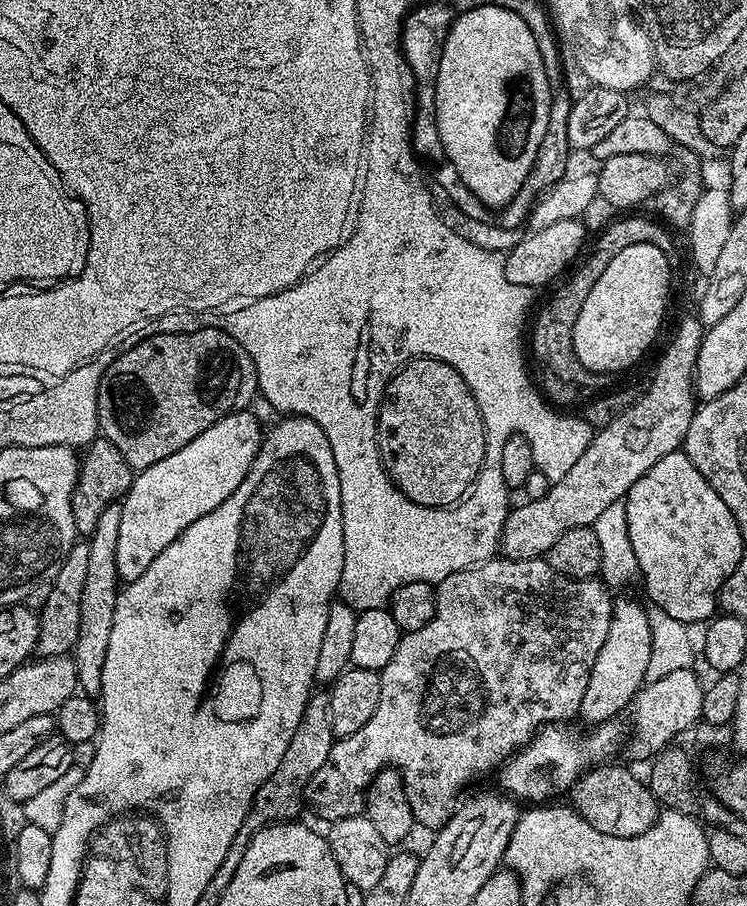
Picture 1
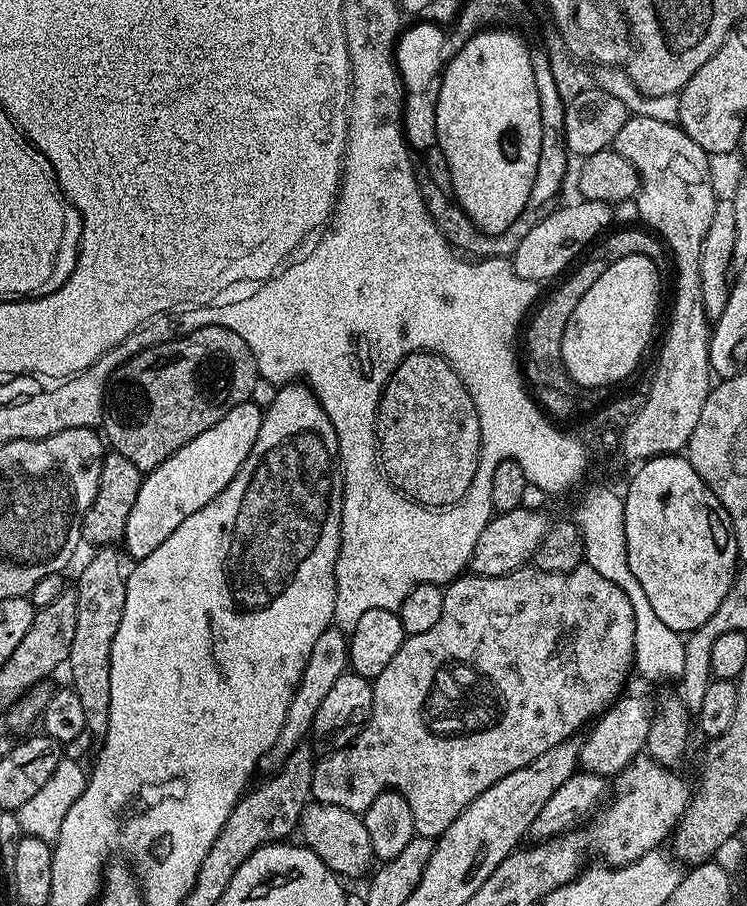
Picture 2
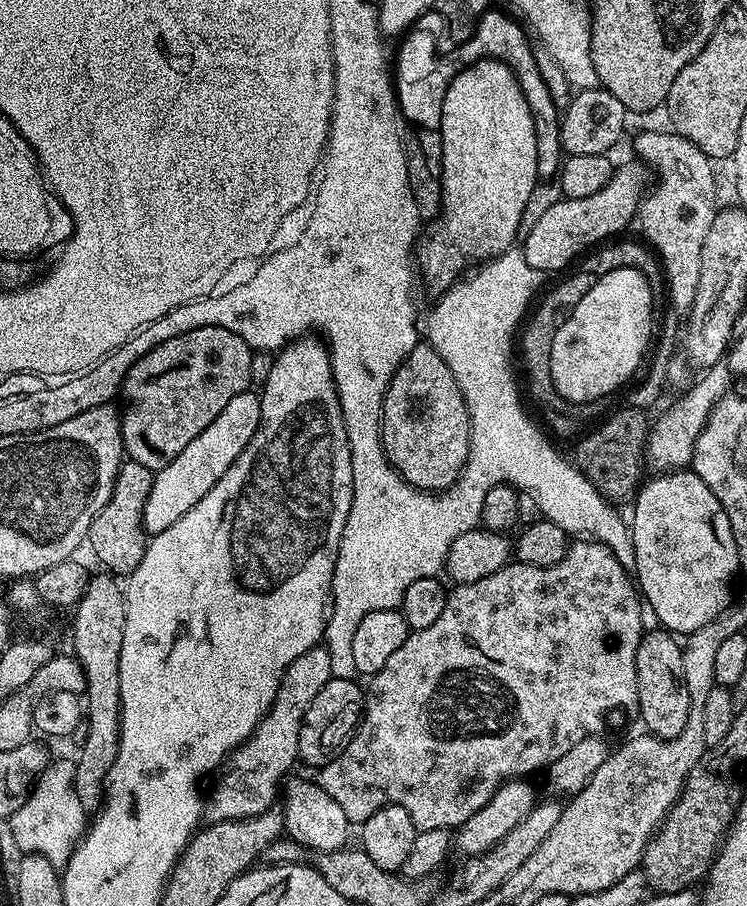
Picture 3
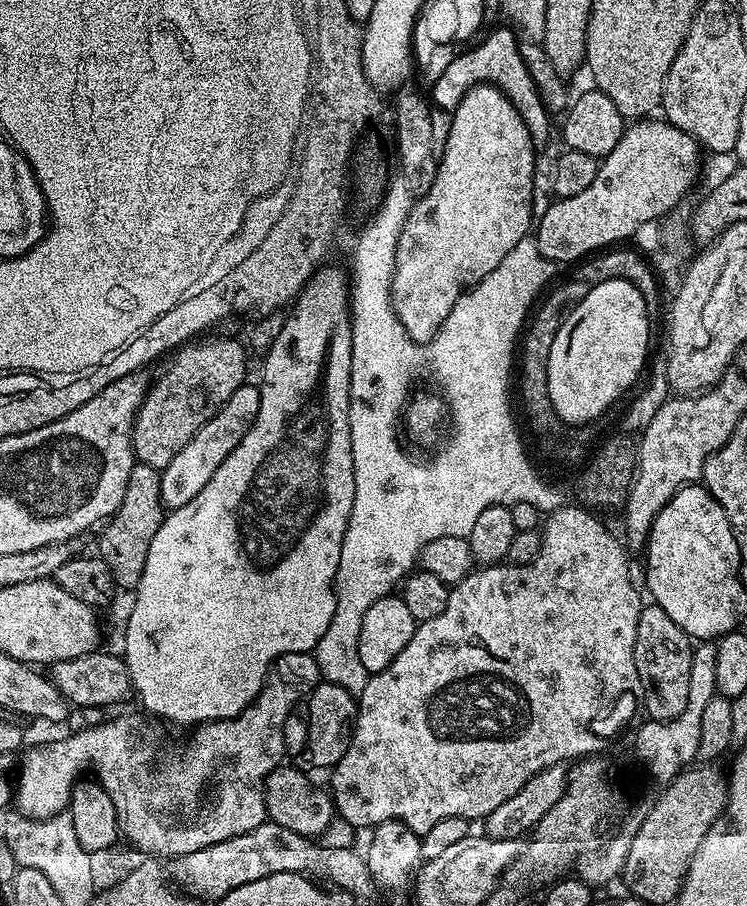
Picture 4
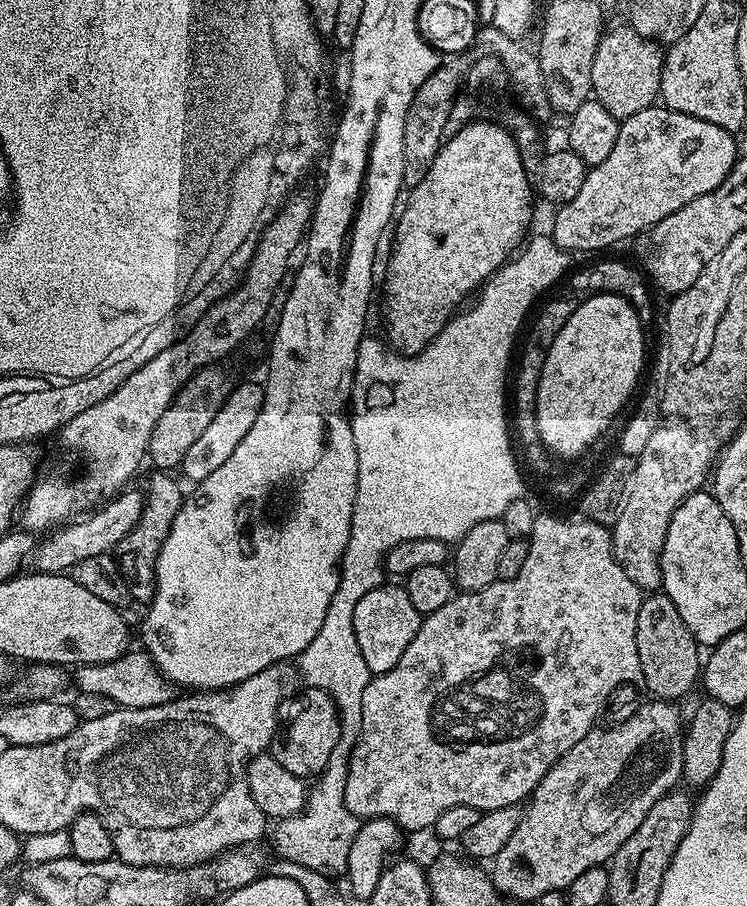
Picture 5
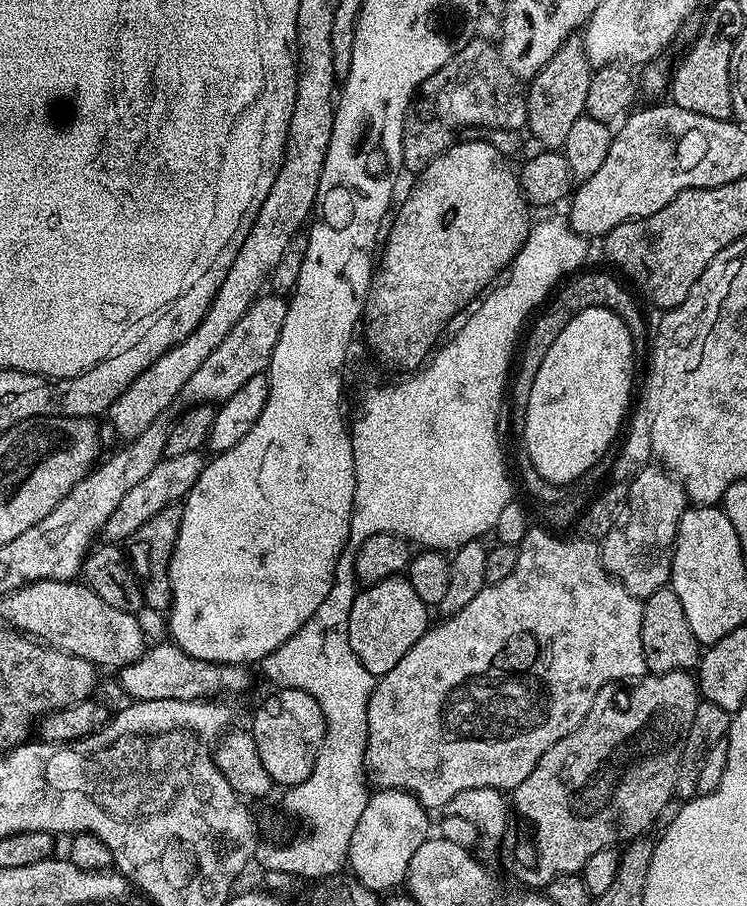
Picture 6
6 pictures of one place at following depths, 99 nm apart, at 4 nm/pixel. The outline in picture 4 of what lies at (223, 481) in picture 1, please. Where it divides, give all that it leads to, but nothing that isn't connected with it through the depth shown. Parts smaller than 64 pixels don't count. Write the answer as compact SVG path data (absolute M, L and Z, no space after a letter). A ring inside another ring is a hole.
M245 382L238 386L238 390L234 390L234 394L230 394L230 402L226 402L226 406L222 406L222 410L218 410L218 414L214 414L214 418L210 418L210 422L206 422L206 426L202 426L202 430L198 430L198 434L194 434L190 442L186 442L186 446L182 446L181 452L174 457L174 462L170 462L170 466L160 472L165 509L186 506L186 502L195 498L202 491L202 486L206 486L206 482L214 478L214 470L218 470L218 466L222 466L222 462L230 458L234 446L238 446L238 442L246 438L250 426L254 426L259 405L259 387L255 383Z

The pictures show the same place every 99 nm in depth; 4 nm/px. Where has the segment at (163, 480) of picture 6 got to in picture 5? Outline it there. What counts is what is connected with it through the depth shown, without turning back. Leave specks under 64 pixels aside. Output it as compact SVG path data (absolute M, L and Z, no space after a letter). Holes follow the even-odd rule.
M121 490L115 496L103 501L99 505L97 512L89 514L85 520L80 520L77 524L73 522L65 523L56 531L53 531L46 540L37 543L32 549L30 557L31 567L38 572L59 572L67 573L78 562L83 562L85 558L98 558L98 554L115 553L118 542L134 530L138 518L144 509L144 498L139 491L128 492Z

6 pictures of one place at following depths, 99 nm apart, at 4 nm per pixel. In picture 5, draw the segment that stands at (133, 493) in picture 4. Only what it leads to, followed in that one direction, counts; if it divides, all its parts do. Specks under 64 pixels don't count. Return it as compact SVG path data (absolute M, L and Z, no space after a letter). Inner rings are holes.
M156 470L148 480L148 489L143 489L144 509L130 534L118 542L115 550L116 565L126 578L126 586L130 590L133 601L151 601L156 592L156 563L158 554L170 534L170 526L174 526L174 518L178 518L178 510L186 499L186 492L176 485L175 475L164 470Z

